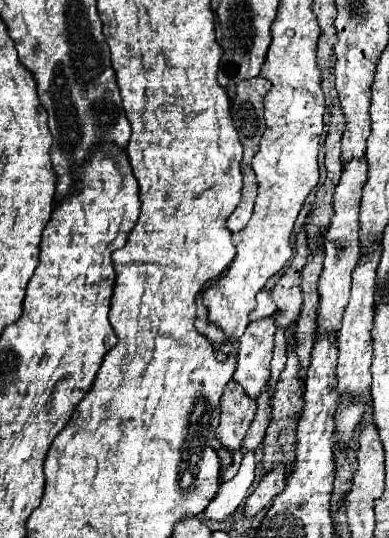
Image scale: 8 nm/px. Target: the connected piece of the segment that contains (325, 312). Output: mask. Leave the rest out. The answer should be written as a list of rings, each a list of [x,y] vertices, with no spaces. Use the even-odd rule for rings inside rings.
[[[364,158],[348,160],[348,164],[344,164],[344,172],[342,172],[340,184],[334,194],[334,216],[332,216],[332,222],[330,222],[330,228],[328,228],[326,240],[324,240],[326,260],[324,260],[322,276],[318,280],[318,292],[320,292],[318,328],[320,330],[336,332],[340,328],[342,314],[348,304],[352,270],[360,258],[360,234],[358,234],[360,220],[358,220],[358,216],[360,216],[360,192],[364,188],[364,180],[368,180],[366,172],[368,172],[368,162]]]

